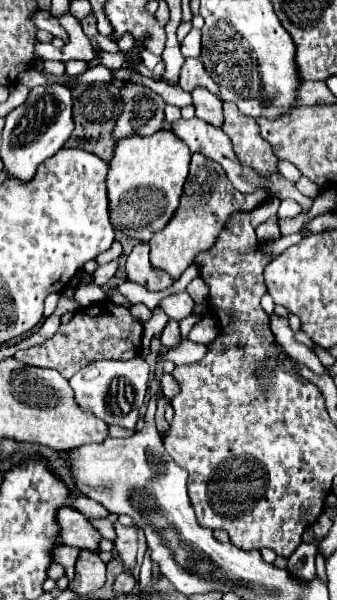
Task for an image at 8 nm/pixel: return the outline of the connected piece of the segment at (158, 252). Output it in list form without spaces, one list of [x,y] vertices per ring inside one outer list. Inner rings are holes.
[[[192,154],[190,174],[184,184],[184,194],[182,194],[178,212],[174,214],[174,220],[170,220],[170,224],[162,232],[156,232],[150,238],[150,262],[156,268],[168,272],[174,280],[178,280],[200,252],[208,252],[214,246],[218,234],[224,230],[226,222],[232,216],[240,212],[252,212],[268,198],[270,198],[270,192],[266,192],[266,188],[258,188],[250,194],[238,192],[230,184],[226,172],[222,170],[218,162],[202,154]]]

